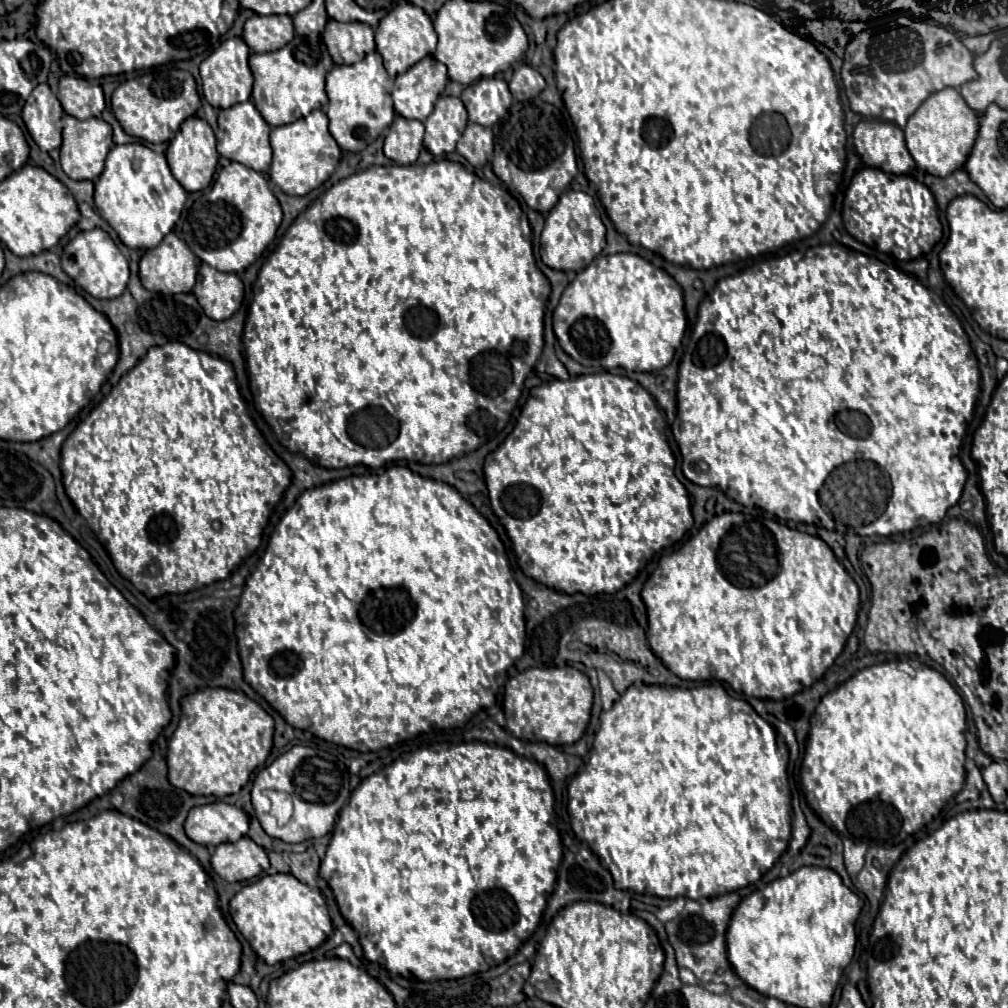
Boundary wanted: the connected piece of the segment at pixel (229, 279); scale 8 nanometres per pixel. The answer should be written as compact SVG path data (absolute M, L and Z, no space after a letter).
M200 264L194 296L204 314L212 320L228 320L244 300L244 284L236 274L220 272L208 264Z

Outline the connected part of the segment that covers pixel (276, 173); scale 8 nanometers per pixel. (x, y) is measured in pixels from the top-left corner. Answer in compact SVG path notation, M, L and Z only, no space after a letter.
M314 110L306 118L298 118L292 124L272 128L270 144L274 150L270 180L290 196L306 196L322 186L340 162L340 148L328 132L328 116L322 110Z

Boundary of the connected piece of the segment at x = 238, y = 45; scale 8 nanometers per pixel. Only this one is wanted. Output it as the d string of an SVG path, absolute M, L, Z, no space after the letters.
M230 38L220 44L218 50L214 50L202 64L200 64L200 76L202 76L202 90L204 98L212 108L232 108L234 104L240 104L244 100L250 100L252 94L252 72L248 68L248 46L242 38Z

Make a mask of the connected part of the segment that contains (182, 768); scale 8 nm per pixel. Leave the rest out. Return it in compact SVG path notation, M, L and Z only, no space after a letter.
M204 688L204 692L194 692L192 696L186 696L186 698L182 700L182 716L180 716L178 728L176 728L176 732L172 734L170 744L168 744L168 756L166 756L166 760L168 760L168 780L170 780L172 786L176 786L176 788L180 788L180 790L186 790L186 792L190 792L190 794L194 794L194 796L218 796L218 798L222 798L222 796L236 794L236 792L240 792L242 786L248 783L250 774L252 774L258 766L262 766L262 764L266 762L266 758L268 758L268 754L270 754L273 747L273 736L274 720L272 720L272 716L266 714L266 712L264 712L254 700L250 700L244 692L236 692L236 690L230 690L230 688Z

